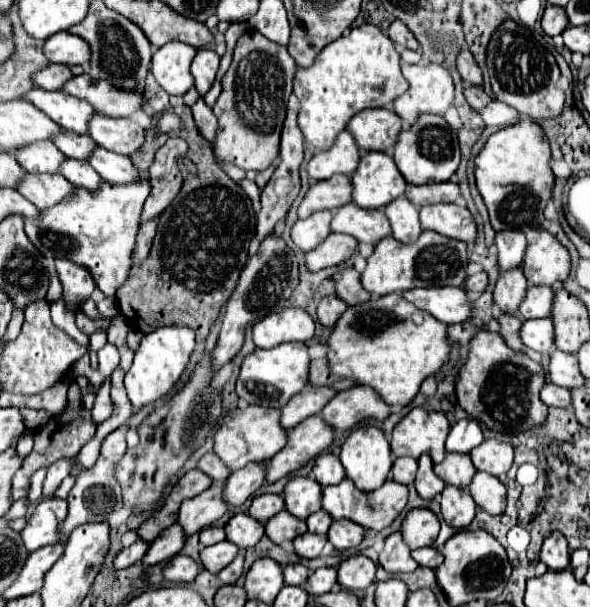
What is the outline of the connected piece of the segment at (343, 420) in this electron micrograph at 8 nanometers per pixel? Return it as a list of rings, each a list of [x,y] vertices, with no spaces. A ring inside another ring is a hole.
[[[353,386],[331,398],[321,410],[325,424],[335,430],[351,430],[365,418],[387,418],[389,406],[369,386]]]

